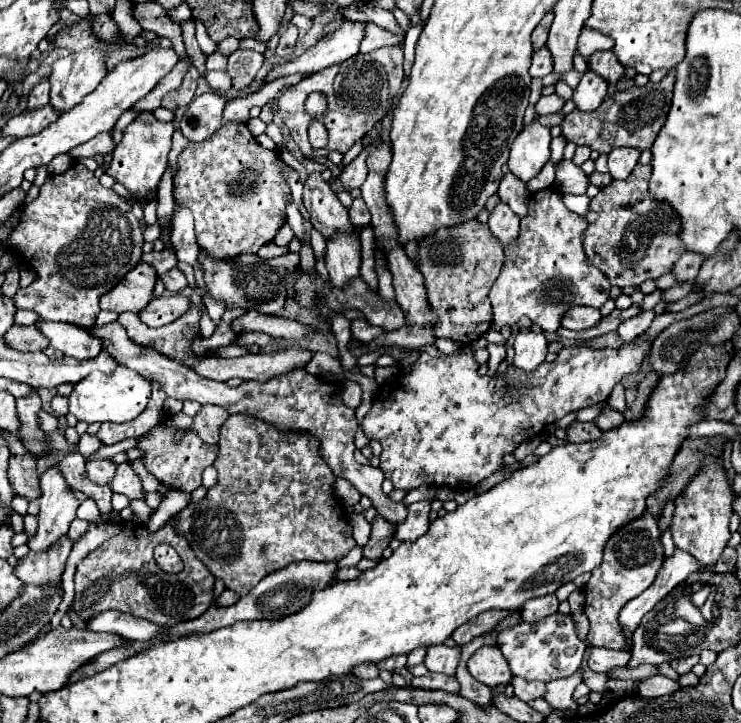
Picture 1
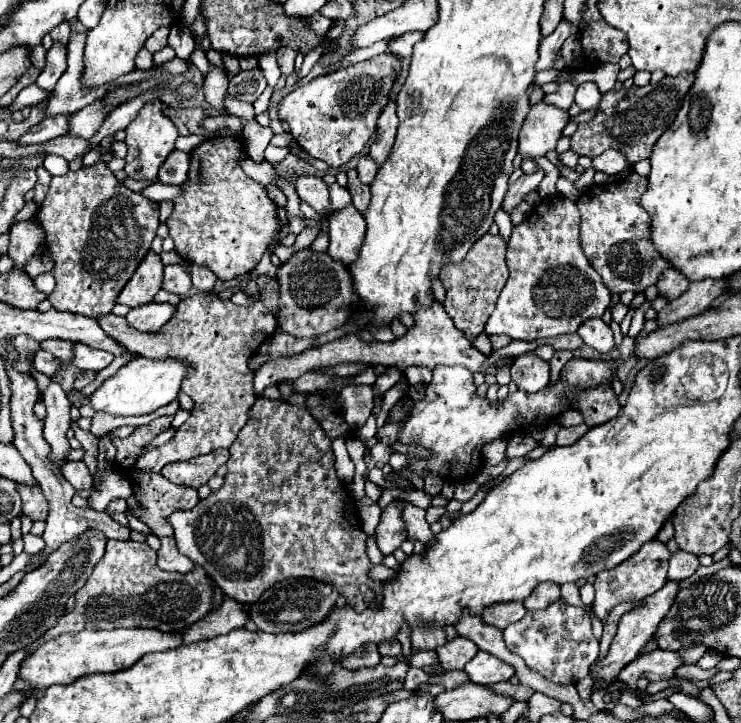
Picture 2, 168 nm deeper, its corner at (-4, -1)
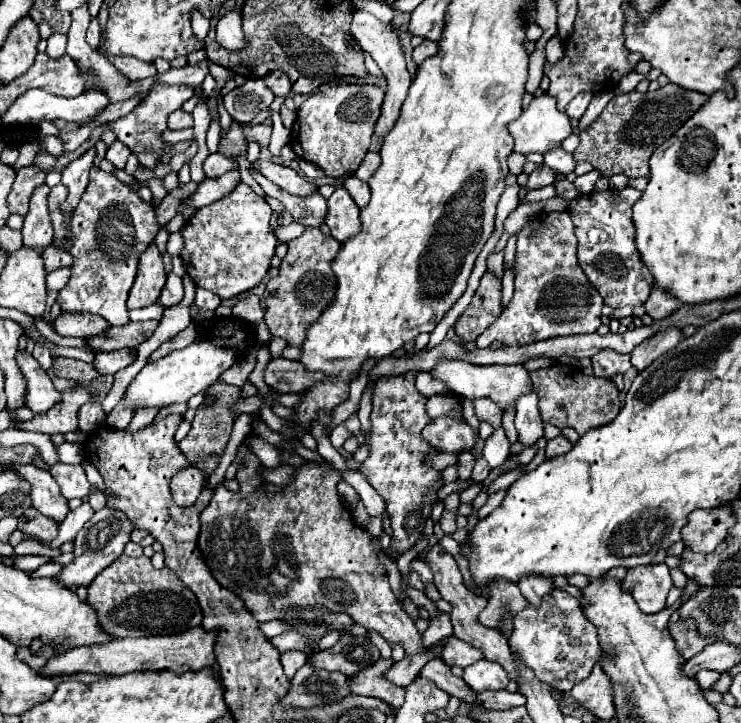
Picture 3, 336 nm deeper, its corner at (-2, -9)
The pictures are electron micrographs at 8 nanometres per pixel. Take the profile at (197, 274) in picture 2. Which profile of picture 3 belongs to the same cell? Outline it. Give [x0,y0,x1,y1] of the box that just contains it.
[193,288,221,312]

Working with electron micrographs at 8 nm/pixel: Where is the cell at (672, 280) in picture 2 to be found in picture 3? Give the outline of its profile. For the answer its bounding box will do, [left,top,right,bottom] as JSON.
[645,288,679,320]

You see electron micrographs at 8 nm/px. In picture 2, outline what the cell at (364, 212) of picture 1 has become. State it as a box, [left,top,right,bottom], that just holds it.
[347,168,371,214]

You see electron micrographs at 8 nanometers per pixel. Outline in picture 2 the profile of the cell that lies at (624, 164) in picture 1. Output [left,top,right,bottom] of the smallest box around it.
[593,150,631,176]

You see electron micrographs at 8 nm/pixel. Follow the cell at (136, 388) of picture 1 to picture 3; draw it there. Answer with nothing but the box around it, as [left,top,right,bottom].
[123,340,237,408]

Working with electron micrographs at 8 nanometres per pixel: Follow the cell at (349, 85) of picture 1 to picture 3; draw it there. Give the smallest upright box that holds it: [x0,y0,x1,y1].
[291,84,385,178]

